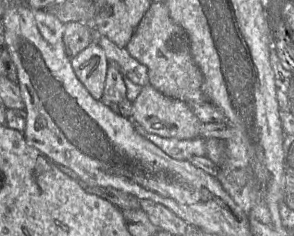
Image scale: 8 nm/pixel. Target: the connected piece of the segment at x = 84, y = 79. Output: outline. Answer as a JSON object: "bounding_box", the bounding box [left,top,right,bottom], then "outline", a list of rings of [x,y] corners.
{"bounding_box":[71,42,109,101],"outline":[[[94,42],[71,58],[71,64],[77,78],[92,97],[101,101],[109,67],[104,50]]]}

